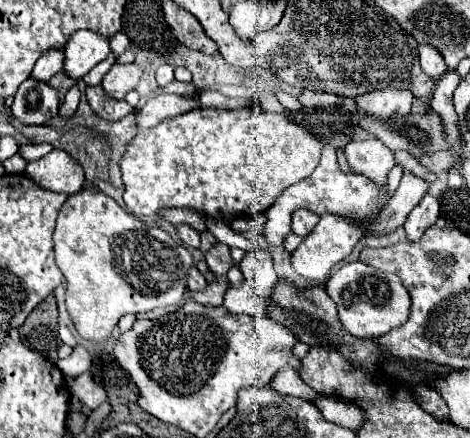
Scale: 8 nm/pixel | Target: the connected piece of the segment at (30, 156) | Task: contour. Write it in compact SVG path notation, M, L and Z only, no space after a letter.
M40 143L40 145L24 145L20 147L20 155L24 155L28 161L36 161L40 157L44 157L46 153L50 153L54 147L50 143Z

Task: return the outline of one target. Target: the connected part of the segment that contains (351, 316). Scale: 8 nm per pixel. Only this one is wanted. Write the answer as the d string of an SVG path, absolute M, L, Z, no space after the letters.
M362 261L342 265L326 283L326 293L336 303L342 327L360 339L374 339L404 325L410 315L410 293L394 273L372 269Z

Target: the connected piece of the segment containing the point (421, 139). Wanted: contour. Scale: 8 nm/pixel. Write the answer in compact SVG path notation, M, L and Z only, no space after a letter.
M354 109L354 117L360 119L360 127L370 131L376 139L380 139L388 149L398 151L404 149L408 153L412 153L428 171L432 173L440 173L440 171L450 171L454 167L454 155L450 151L450 145L446 145L444 139L444 131L442 129L442 121L436 113L424 113L424 115L412 115L408 113L406 117L398 117L394 121L370 121L368 117L358 117L358 111Z

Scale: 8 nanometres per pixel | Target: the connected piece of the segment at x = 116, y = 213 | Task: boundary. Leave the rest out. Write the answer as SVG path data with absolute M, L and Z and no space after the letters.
M94 185L82 187L78 193L68 195L58 215L54 243L56 265L66 279L66 307L74 327L84 339L108 339L124 313L142 315L156 307L176 307L182 303L188 269L192 267L190 251L182 243L174 241L164 229L148 227L134 215L126 213L112 197L104 195Z

